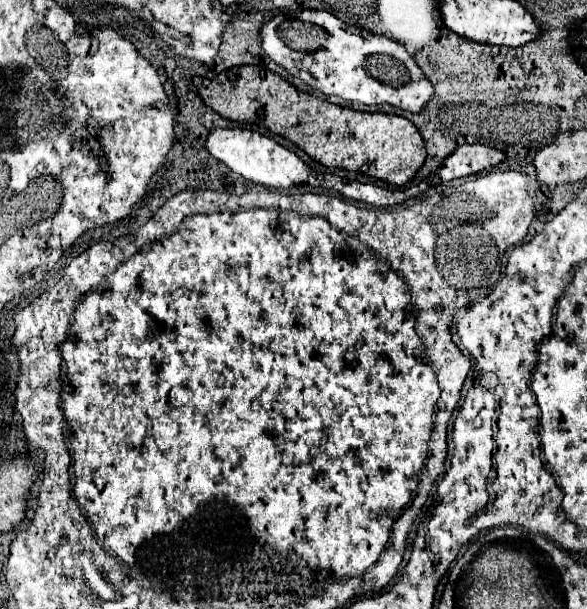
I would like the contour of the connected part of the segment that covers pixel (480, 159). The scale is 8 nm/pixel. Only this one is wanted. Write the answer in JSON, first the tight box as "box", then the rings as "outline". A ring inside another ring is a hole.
{"box":[437,144,505,182],"outline":[[[465,144],[459,146],[437,170],[437,178],[441,182],[449,182],[453,178],[477,174],[481,170],[493,168],[505,160],[505,152],[497,148],[489,148],[483,144]]]}

